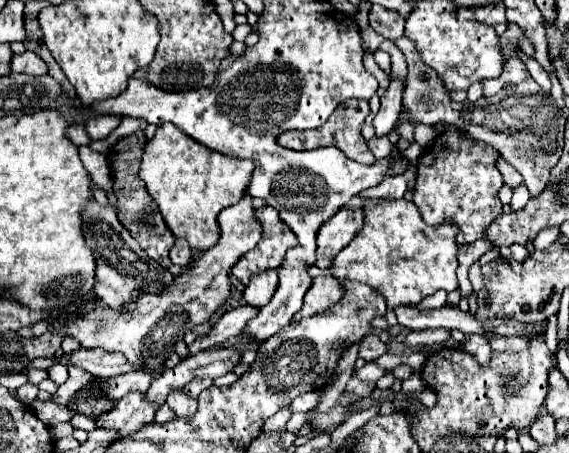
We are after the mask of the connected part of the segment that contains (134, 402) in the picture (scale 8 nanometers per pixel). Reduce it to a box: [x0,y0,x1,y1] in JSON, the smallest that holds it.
[96,392,156,436]

